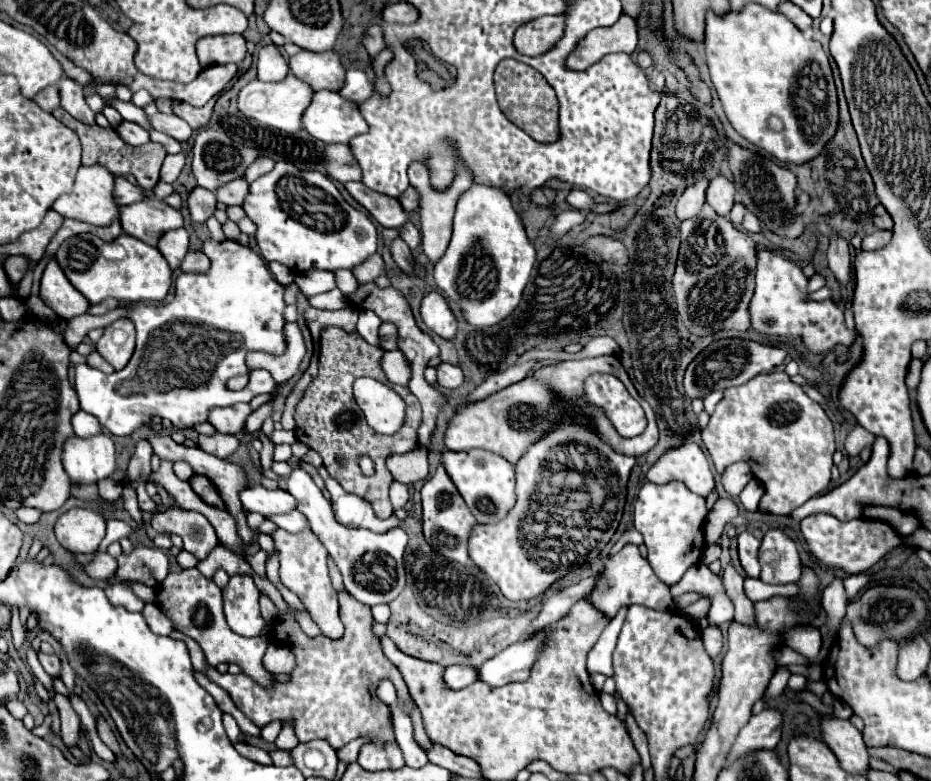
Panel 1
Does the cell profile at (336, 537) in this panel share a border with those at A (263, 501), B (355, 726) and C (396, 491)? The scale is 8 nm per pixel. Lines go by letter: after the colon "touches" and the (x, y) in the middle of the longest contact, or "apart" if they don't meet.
A: touches (292, 497)
B: touches (357, 599)
C: apart

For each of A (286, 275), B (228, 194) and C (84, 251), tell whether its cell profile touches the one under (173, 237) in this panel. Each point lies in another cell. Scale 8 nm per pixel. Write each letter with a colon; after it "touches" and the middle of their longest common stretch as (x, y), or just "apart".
A: apart
B: apart
C: touches (165, 260)

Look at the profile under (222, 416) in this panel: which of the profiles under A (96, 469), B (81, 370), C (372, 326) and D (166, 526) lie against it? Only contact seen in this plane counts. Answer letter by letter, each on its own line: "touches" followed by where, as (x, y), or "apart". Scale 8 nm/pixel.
A: apart
B: touches (225, 406)
C: apart
D: apart

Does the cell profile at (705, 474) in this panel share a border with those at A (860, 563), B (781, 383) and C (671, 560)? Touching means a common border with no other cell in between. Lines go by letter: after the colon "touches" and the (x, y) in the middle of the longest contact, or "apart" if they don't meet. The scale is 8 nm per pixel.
A: apart
B: touches (708, 457)
C: touches (678, 481)

